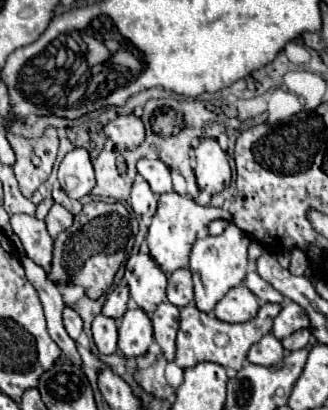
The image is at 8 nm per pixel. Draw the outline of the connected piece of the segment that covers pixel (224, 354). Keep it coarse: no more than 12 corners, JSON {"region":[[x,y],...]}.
{"region":[[281,304],[243,324],[181,308],[175,362],[241,370]]}

